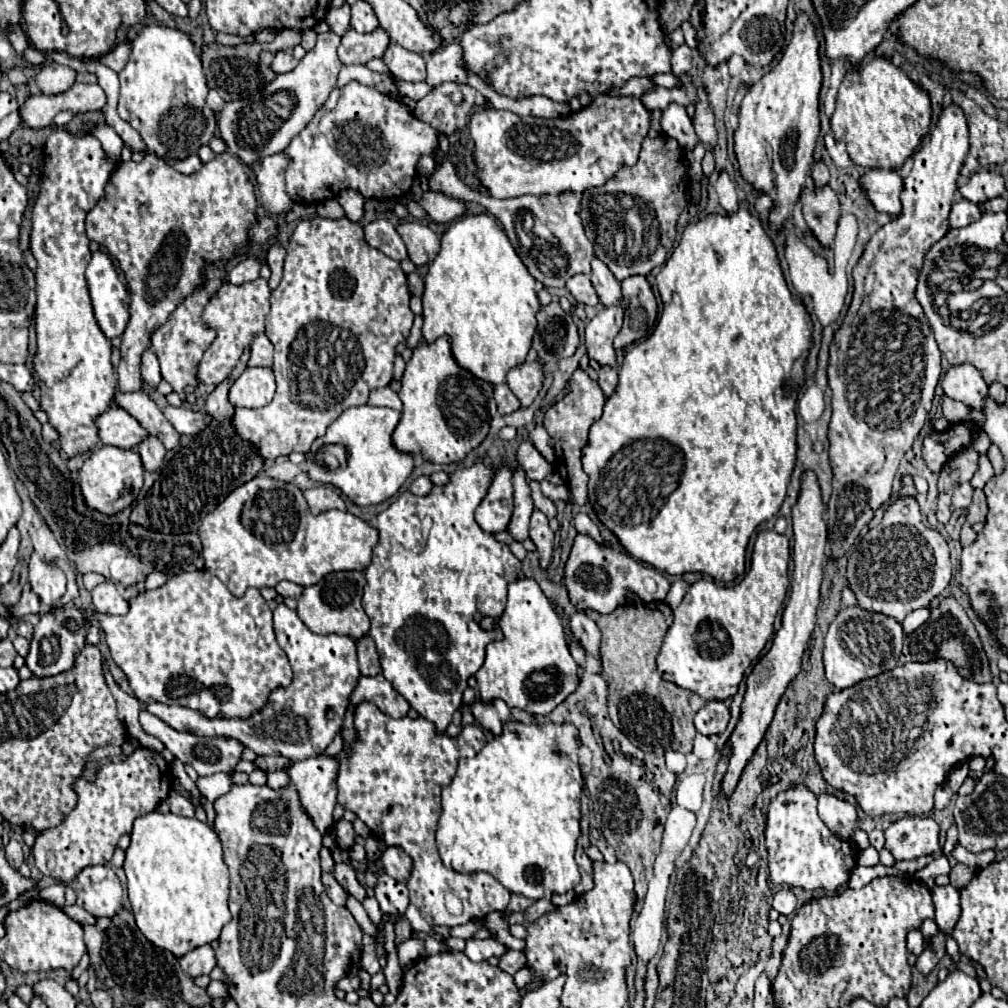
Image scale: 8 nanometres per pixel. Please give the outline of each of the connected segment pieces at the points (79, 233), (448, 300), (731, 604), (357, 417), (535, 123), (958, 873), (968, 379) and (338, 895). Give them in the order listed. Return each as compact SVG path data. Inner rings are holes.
M56 129L44 147L44 173L40 179L40 193L34 201L32 209L32 235L30 235L30 249L34 253L34 259L38 261L36 267L36 315L34 315L34 329L36 329L36 357L34 357L34 369L40 379L40 391L42 401L40 407L48 413L48 421L58 429L60 433L60 449L68 457L74 457L78 453L88 453L96 447L98 435L94 417L104 413L112 405L112 397L116 391L116 377L110 363L112 345L106 339L106 335L100 331L94 311L90 293L86 287L84 271L90 263L90 239L86 237L86 215L90 209L96 207L98 199L102 199L106 183L110 181L110 175L116 171L120 163L120 157L108 157L100 145L100 141L92 135L70 135L64 129Z
M486 213L458 217L442 235L442 247L428 265L424 283L424 341L432 343L442 335L450 335L452 353L460 367L488 383L504 383L508 371L528 357L532 337L536 333L536 313L540 311L540 301L534 291L536 279L528 273L496 219Z
M766 529L756 537L752 569L738 585L726 587L712 579L692 583L674 609L674 623L658 655L658 671L662 677L708 701L734 697L746 669L760 657L760 651L774 633L776 613L782 609L790 586L789 563L788 537Z
M350 407L346 409L326 431L318 437L306 453L306 467L312 481L338 487L356 505L376 505L390 499L414 469L414 455L402 453L392 443L394 427L400 421L400 413L388 407ZM340 445L344 451L332 449Z
M598 95L592 103L576 113L558 119L544 117L518 117L510 111L478 109L470 119L470 135L474 139L474 163L478 183L496 199L510 199L520 195L544 195L574 191L582 193L590 187L604 185L622 165L638 161L640 143L650 127L650 111L638 97L610 97Z
M958 863L956 867L952 867L950 871L950 885L956 889L966 887L966 883L970 883L970 879L974 877L974 871L962 863Z
M972 365L952 367L940 383L950 399L970 407L970 413L964 417L964 423L972 423L976 427L982 427L982 423L986 423L984 399L988 397L988 385Z
M322 871L322 883L324 883L324 887L326 887L328 897L330 897L336 905L344 905L344 903L346 903L346 891L338 885L338 881L332 877L332 873Z

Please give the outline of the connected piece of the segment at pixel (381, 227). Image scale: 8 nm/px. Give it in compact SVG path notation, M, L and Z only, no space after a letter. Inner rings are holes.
M378 219L374 223L368 223L364 227L364 235L366 235L366 243L370 247L382 251L390 259L394 259L394 261L408 259L406 245L404 245L404 241L400 239L400 235L396 233L394 225L388 219Z

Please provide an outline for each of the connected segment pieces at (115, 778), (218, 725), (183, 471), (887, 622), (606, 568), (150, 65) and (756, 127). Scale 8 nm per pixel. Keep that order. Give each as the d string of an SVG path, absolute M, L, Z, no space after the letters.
M146 747L136 749L124 761L110 761L100 765L94 781L78 777L72 783L78 795L76 807L58 827L36 835L36 843L32 847L36 867L44 877L52 877L58 883L70 885L84 867L106 865L116 851L120 835L130 833L132 821L136 817L154 811L170 793L172 783L174 775L166 759Z
M280 603L274 609L274 633L278 645L290 659L294 681L270 695L268 707L254 713L248 719L206 719L202 713L188 707L150 703L146 711L158 715L166 725L176 731L192 735L226 735L234 737L258 755L284 755L290 761L302 761L312 755L320 755L342 727L344 713L350 703L350 695L360 677L356 661L356 645L346 635L318 635L310 631L296 611Z
M226 379L208 395L204 411L212 415L216 423L208 423L206 431L194 435L178 453L162 467L160 477L146 493L142 501L132 507L132 523L140 523L146 529L162 531L162 533L190 533L198 531L200 521L208 515L230 491L248 483L256 475L264 471L264 459L258 455L258 447L254 443L246 443L238 439L234 425L230 423L234 415L234 407L228 401L228 389L232 381Z
M860 607L842 609L836 615L836 619L830 623L826 635L826 647L824 647L826 679L836 689L846 689L862 679L876 677L882 671L892 671L898 663L902 639L904 639L904 631L898 621L880 613L862 611Z
M578 533L566 561L564 583L572 605L578 609L594 609L598 613L612 613L616 607L626 603L628 593L636 593L644 603L664 601L670 591L670 581L664 573L636 561L626 551L616 551L610 545L600 545L592 537Z
M160 23L144 25L136 39L132 39L132 51L128 57L126 67L120 71L120 101L118 101L118 115L128 121L144 139L148 149L160 157L170 159L184 159L196 153L202 145L208 145L210 139L216 135L216 115L206 105L208 85L200 55L194 49L192 35L182 29L172 29Z
M798 11L792 39L782 51L780 61L750 87L740 105L740 125L734 133L740 173L748 183L774 199L770 225L778 229L782 229L782 223L792 215L792 207L810 173L814 145L820 135L822 63L818 47L820 41L814 23L804 11Z

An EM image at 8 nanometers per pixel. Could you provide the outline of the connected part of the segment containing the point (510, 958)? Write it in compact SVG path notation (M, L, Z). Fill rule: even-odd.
M508 951L500 957L500 969L514 975L518 969L526 967L526 953L524 951Z

